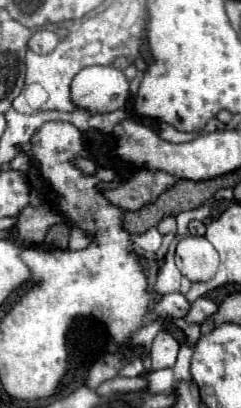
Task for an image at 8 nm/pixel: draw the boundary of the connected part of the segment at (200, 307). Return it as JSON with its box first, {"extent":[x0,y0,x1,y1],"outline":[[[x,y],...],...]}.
{"extent":[185,298,217,324],"outline":[[[197,298],[195,302],[191,302],[191,308],[189,308],[185,320],[189,324],[201,324],[203,318],[215,314],[215,310],[217,310],[217,304],[215,302],[211,302],[207,298]]]}

